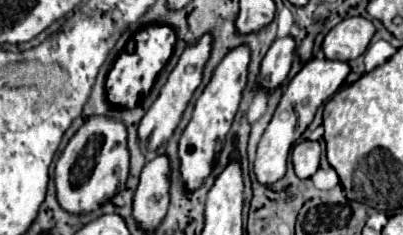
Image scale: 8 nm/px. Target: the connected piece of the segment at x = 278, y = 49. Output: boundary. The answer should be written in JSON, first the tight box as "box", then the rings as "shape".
{"box":[259,37,295,91],"shape":[[[283,37],[277,39],[265,59],[261,61],[261,73],[259,73],[259,89],[265,91],[275,91],[283,79],[287,77],[289,69],[291,69],[291,61],[293,61],[293,49],[295,49],[295,41],[291,37]]]}

